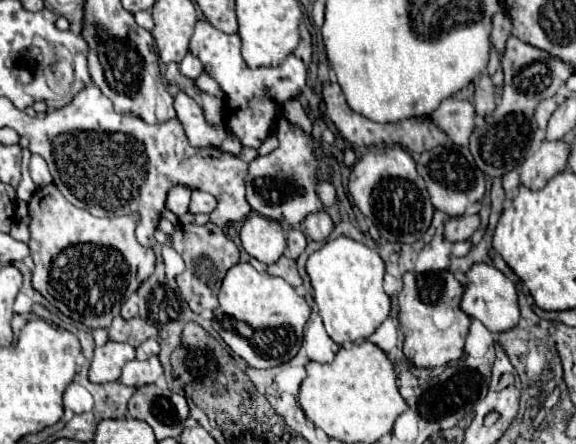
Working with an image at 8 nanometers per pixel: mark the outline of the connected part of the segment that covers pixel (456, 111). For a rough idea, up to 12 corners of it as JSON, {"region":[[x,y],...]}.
{"region":[[449,97],[431,119],[455,145],[467,145],[475,107]]}

